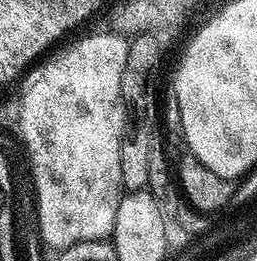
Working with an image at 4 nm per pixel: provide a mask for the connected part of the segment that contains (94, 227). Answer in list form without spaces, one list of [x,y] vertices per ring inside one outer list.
[[[117,31],[94,32],[91,36],[86,36],[83,40],[78,40],[75,44],[70,44],[67,48],[51,51],[45,58],[39,59],[21,77],[20,90],[26,93],[26,103],[17,101],[20,108],[20,122],[25,129],[25,137],[21,143],[26,147],[26,152],[30,155],[29,167],[37,171],[38,187],[41,188],[41,214],[42,228],[45,229],[46,240],[50,244],[65,245],[76,242],[92,242],[93,240],[105,240],[113,237],[114,223],[116,222],[116,206],[122,201],[124,189],[120,178],[120,150],[122,141],[128,135],[128,116],[126,120],[126,108],[128,112],[128,101],[122,96],[122,79],[124,78],[124,62],[128,62],[128,50],[130,40],[125,35],[119,35]]]

